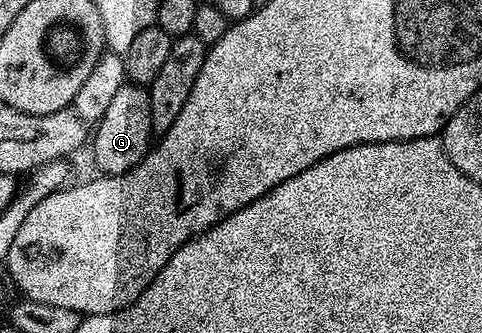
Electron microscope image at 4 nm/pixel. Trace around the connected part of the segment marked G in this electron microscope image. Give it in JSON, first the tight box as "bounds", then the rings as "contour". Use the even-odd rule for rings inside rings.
{"bounds":[92,84,154,176],"contour":[[[122,84],[120,90],[116,90],[108,110],[104,110],[104,118],[98,120],[92,132],[94,164],[98,167],[97,171],[108,176],[119,176],[132,170],[150,151],[150,136],[154,135],[149,91],[140,84]]]}

